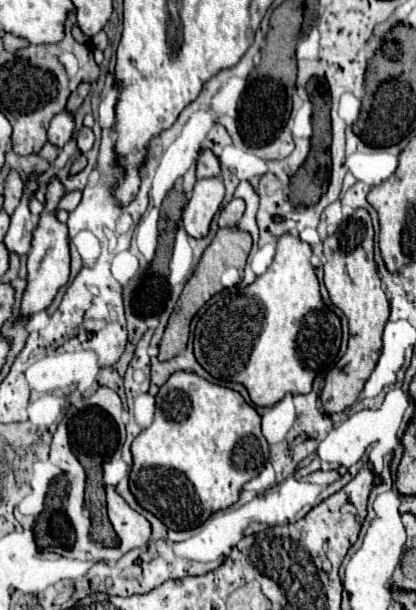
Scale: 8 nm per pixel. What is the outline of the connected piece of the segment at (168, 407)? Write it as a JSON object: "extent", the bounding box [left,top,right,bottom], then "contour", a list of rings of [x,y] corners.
{"extent":[129,371,269,531],"contour":[[[177,371],[161,385],[155,397],[155,419],[151,427],[135,437],[131,455],[133,469],[129,475],[129,489],[137,503],[161,519],[165,527],[183,531],[199,527],[211,513],[237,503],[241,487],[269,461],[269,445],[261,433],[261,417],[237,391],[213,385],[195,373]]]}

